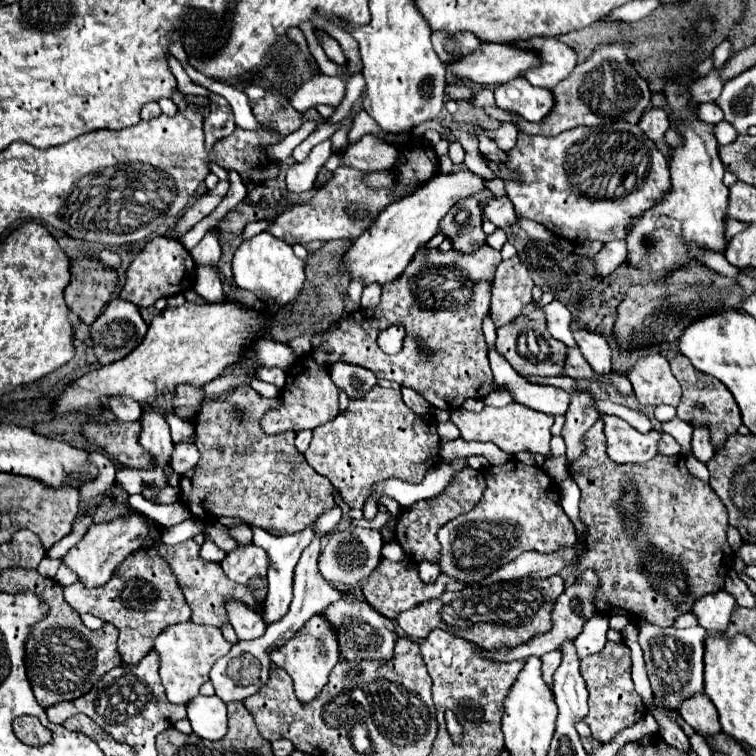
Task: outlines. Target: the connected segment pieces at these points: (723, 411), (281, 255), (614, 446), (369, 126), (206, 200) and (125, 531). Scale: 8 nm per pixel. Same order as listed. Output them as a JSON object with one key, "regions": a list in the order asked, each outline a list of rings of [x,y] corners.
{"regions":[[[[678,354],[670,360],[672,366],[672,374],[678,378],[678,382],[682,384],[682,400],[678,404],[678,418],[688,422],[692,428],[708,428],[710,430],[710,444],[712,448],[718,452],[722,448],[722,444],[738,432],[738,426],[742,424],[742,416],[740,416],[740,408],[732,396],[732,392],[716,378],[698,372],[686,356]]],[[[262,232],[250,240],[244,240],[238,250],[234,252],[232,270],[234,270],[234,282],[240,288],[246,288],[254,292],[258,298],[262,298],[268,306],[286,306],[304,290],[306,274],[304,274],[304,262],[294,254],[290,244],[284,244],[282,240],[276,240],[272,234]]],[[[602,418],[606,436],[608,456],[614,462],[648,462],[656,456],[658,432],[640,434],[626,420],[621,418]]],[[[362,110],[362,112],[358,112],[354,116],[354,124],[352,124],[350,132],[348,132],[348,142],[356,144],[368,132],[376,132],[376,122]]],[[[220,180],[218,186],[216,186],[214,190],[210,190],[210,194],[200,196],[200,198],[184,212],[184,216],[178,220],[176,238],[184,236],[196,222],[200,222],[202,218],[206,218],[206,216],[220,204],[220,200],[226,196],[228,188],[230,188],[230,182],[228,182],[228,180]]],[[[132,514],[126,520],[118,518],[112,524],[92,524],[86,530],[84,538],[68,550],[68,554],[64,556],[64,564],[78,576],[78,580],[84,586],[88,586],[88,588],[104,586],[112,578],[116,566],[126,556],[130,556],[132,552],[136,552],[140,548],[140,536],[148,536],[146,518],[140,514]]]]}

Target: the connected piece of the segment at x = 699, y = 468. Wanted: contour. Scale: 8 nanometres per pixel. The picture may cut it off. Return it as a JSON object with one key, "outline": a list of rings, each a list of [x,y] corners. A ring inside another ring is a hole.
{"outline":[[[692,454],[688,456],[688,460],[686,460],[686,466],[688,466],[688,470],[690,470],[690,474],[692,476],[696,476],[698,480],[702,480],[702,482],[710,482],[710,476],[708,476],[708,468],[704,466],[704,464],[700,464]]]}

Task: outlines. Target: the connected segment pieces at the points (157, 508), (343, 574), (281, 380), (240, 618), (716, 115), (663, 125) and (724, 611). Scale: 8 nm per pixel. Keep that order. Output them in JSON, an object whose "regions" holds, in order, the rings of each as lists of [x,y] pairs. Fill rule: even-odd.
{"regions":[[[[134,494],[130,496],[130,504],[140,512],[146,514],[150,520],[156,520],[158,524],[170,528],[176,526],[180,522],[184,522],[186,518],[190,518],[188,506],[182,502],[174,502],[174,504],[154,504],[150,500],[146,500],[142,494]]],[[[348,526],[342,532],[336,532],[328,538],[326,548],[318,556],[318,570],[320,574],[334,586],[350,590],[350,592],[360,592],[362,582],[372,576],[372,572],[380,566],[382,562],[382,536],[378,530],[368,530],[368,528],[358,528],[358,526]]],[[[256,368],[256,378],[274,384],[280,390],[286,386],[286,372],[280,368]]],[[[228,600],[224,608],[228,612],[228,622],[236,630],[238,640],[254,640],[264,634],[266,622],[258,612],[248,608],[242,600]]],[[[714,102],[712,104],[702,104],[700,106],[700,118],[704,120],[704,122],[722,122],[724,120],[724,114],[722,114],[722,110],[720,110],[720,106],[716,106]]],[[[650,106],[650,108],[644,112],[644,116],[640,118],[638,126],[640,126],[640,130],[642,130],[644,134],[648,134],[648,136],[650,136],[650,140],[654,140],[654,142],[656,142],[658,150],[660,150],[660,152],[664,152],[664,154],[668,156],[670,146],[664,142],[664,132],[668,130],[670,120],[668,120],[666,112],[664,112],[664,110],[660,110],[660,108]]],[[[726,590],[714,592],[712,596],[704,596],[704,600],[698,600],[692,606],[692,612],[696,614],[698,622],[702,628],[706,628],[708,632],[716,632],[728,628],[730,624],[730,614],[738,608],[736,598],[732,594],[728,594]]]]}

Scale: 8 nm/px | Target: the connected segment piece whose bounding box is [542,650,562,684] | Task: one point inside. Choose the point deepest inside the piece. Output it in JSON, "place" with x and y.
{"place":[552,661]}

